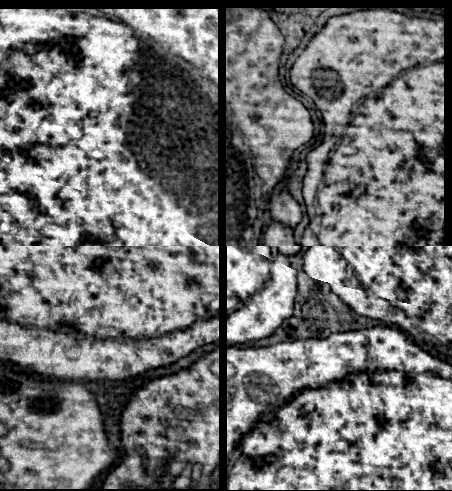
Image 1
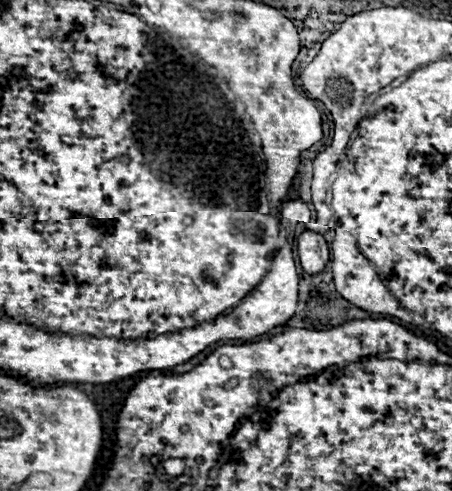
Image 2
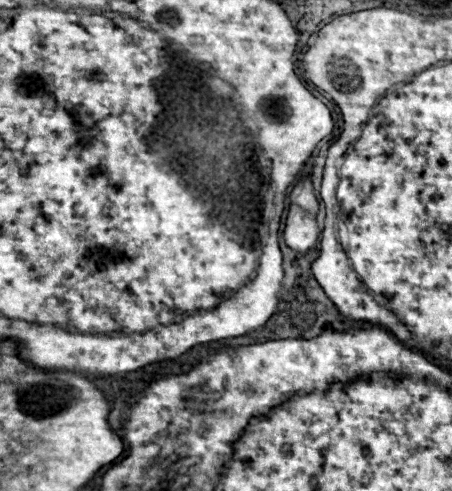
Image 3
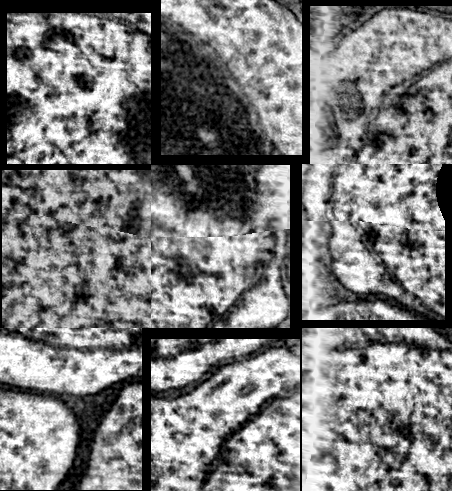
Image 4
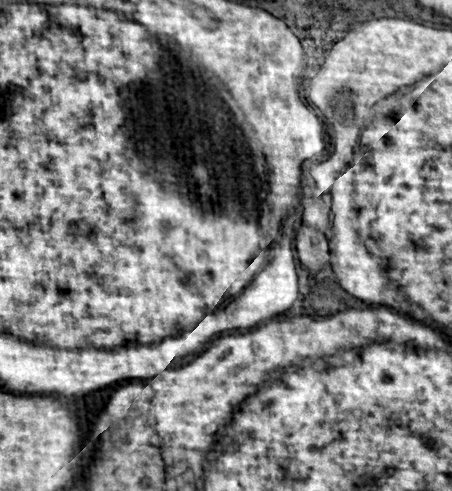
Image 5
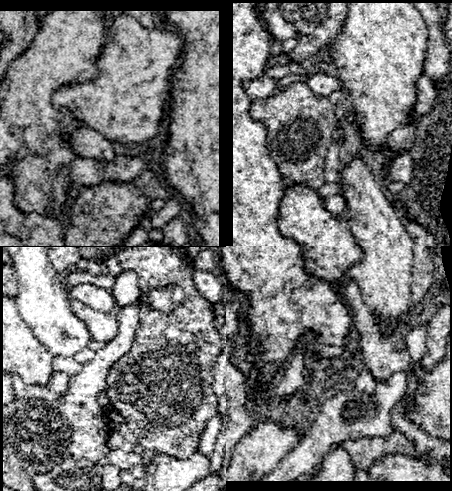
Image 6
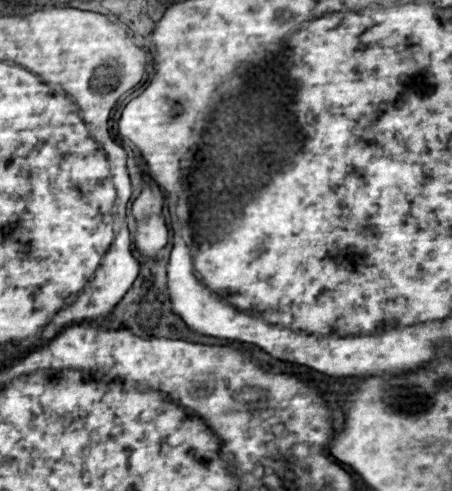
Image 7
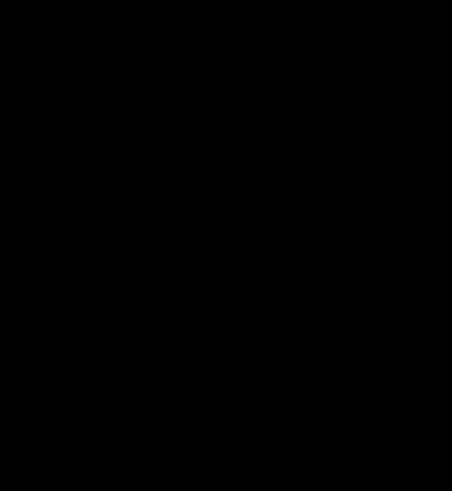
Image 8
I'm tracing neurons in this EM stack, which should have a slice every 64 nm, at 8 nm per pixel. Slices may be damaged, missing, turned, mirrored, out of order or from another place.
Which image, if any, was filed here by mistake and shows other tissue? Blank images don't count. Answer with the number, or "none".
6

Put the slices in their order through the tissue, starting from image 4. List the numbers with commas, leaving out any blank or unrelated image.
4, 5, 2, 1, 7, 3

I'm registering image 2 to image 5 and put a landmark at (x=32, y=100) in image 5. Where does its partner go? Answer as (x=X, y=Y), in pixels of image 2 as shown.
(x=30, y=91)

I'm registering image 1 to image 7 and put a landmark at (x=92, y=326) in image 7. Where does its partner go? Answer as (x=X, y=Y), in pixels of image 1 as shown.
(x=371, y=330)

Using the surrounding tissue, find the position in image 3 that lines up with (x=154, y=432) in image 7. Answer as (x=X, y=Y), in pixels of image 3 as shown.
(x=297, y=432)

